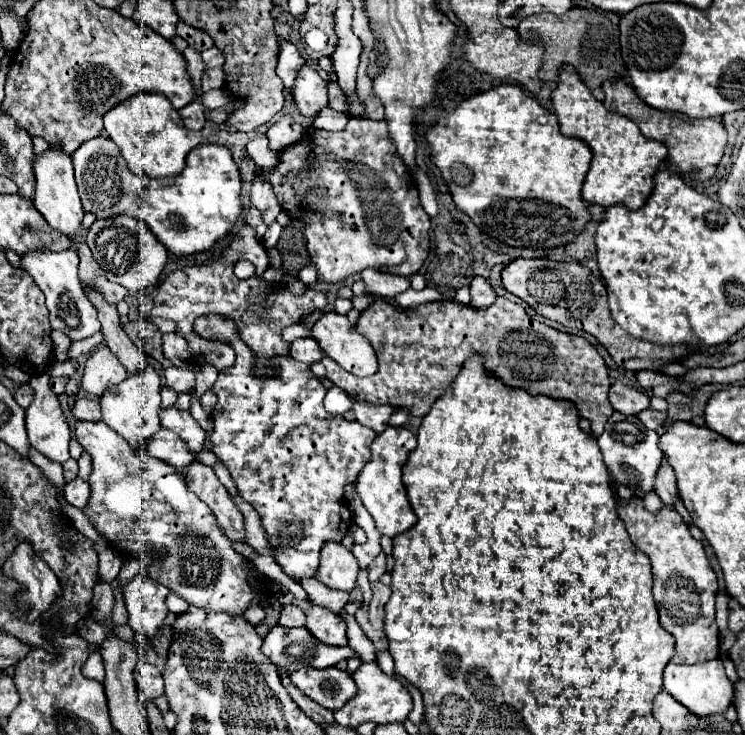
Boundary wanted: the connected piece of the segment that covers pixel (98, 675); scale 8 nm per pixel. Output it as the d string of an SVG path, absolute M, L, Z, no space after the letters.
M94 651L88 657L88 661L84 665L84 673L86 673L86 677L96 679L96 681L102 681L104 679L104 661L102 661L102 657L100 657L98 651Z

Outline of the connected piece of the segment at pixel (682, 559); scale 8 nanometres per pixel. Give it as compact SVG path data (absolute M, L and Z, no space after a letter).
M630 499L628 505L618 503L620 519L624 521L632 543L652 561L654 599L660 613L660 625L676 639L674 663L702 663L718 659L720 633L714 621L714 601L718 593L716 573L712 571L704 547L690 535L688 525L674 509L662 507L658 515L646 511L642 501Z

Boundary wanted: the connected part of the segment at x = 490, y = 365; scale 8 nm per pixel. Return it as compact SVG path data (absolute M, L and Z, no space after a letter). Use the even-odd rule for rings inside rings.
M496 297L486 309L464 307L450 301L396 309L392 303L376 299L360 313L358 333L362 333L376 351L376 383L372 377L368 385L360 385L360 379L344 371L334 359L320 359L326 367L326 377L354 401L390 403L394 407L408 407L412 415L426 415L432 403L454 383L464 361L472 353L482 353L486 357L486 369L502 377L502 381L508 381L506 385L522 387L534 395L574 401L578 413L592 421L592 433L596 437L602 435L604 421L614 413L608 401L608 367L598 349L584 337L562 333L530 319L520 303L506 297Z

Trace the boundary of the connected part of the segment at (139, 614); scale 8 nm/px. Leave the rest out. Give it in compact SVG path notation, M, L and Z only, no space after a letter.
M146 573L134 577L134 581L124 589L124 601L130 615L128 623L134 627L134 631L156 639L168 615L168 593L170 589L158 585L156 581L150 581Z

